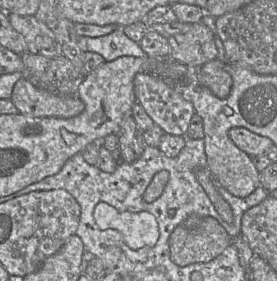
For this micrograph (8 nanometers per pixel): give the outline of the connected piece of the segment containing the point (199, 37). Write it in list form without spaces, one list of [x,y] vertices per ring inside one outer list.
[[[202,22],[192,23],[192,28],[183,34],[168,38],[171,46],[170,56],[185,65],[200,68],[217,59],[214,33]]]

